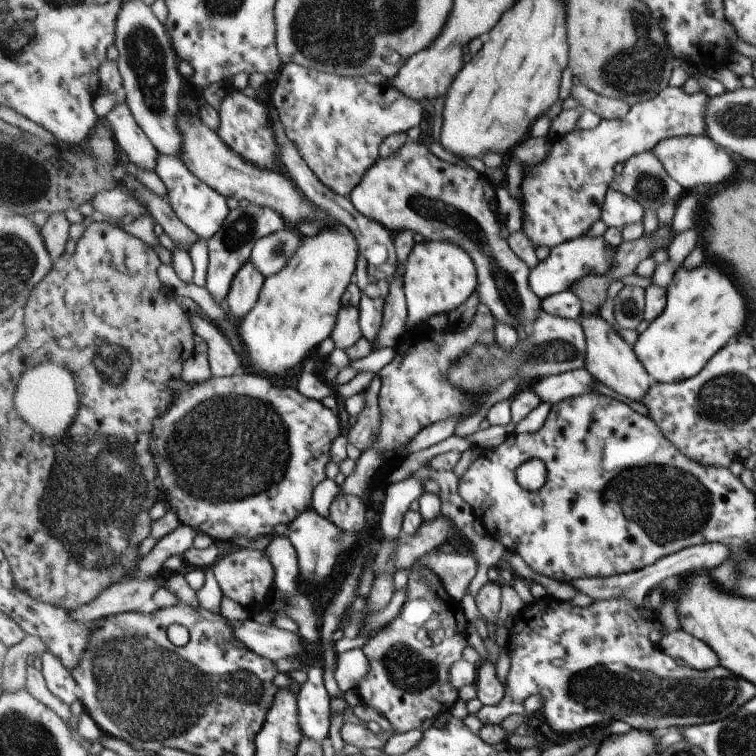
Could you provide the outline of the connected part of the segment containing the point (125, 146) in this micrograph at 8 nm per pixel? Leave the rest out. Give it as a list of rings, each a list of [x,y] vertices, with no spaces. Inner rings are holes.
[[[126,101],[117,104],[105,118],[112,127],[116,143],[129,160],[139,164],[139,168],[155,170],[159,151],[137,124],[129,104]]]

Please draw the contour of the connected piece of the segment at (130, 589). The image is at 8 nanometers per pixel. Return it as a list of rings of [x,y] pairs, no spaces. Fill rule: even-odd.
[[[163,577],[161,578],[148,578],[143,580],[123,580],[121,583],[114,583],[109,588],[106,588],[101,595],[95,597],[95,600],[91,600],[89,604],[85,604],[81,608],[75,608],[71,612],[71,618],[79,622],[95,622],[98,619],[104,617],[117,615],[119,613],[130,613],[130,612],[143,612],[151,613],[157,611],[155,606],[155,592],[159,590],[160,586],[163,586]]]

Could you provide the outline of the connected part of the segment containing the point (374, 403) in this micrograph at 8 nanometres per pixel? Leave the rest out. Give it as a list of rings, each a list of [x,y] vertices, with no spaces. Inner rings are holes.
[[[380,395],[367,396],[367,406],[357,417],[356,423],[348,432],[348,441],[359,451],[368,451],[375,446],[382,428],[382,408]]]

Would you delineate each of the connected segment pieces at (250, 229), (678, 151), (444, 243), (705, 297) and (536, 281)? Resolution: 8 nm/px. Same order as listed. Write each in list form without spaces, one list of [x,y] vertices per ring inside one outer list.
[[[250,203],[248,206],[238,206],[229,213],[223,228],[207,242],[209,264],[206,274],[206,287],[219,304],[230,295],[234,278],[249,262],[255,243],[270,234],[285,230],[288,226],[290,225],[286,222],[286,217],[281,212],[269,208],[269,206]]]
[[[707,135],[685,136],[663,140],[661,144],[657,144],[654,152],[677,182],[680,182],[684,188],[693,190],[701,186],[715,186],[733,174],[735,170],[733,160],[721,145],[719,147],[720,149],[717,149],[714,140]]]
[[[423,240],[413,248],[406,262],[404,289],[408,302],[407,330],[428,322],[431,316],[449,314],[467,302],[478,290],[478,269],[474,258],[459,244],[449,240]]]
[[[655,248],[652,260],[656,264],[678,262],[675,280],[668,288],[667,304],[663,314],[650,322],[642,332],[633,350],[643,362],[647,372],[657,383],[675,383],[697,376],[711,359],[723,350],[743,326],[745,304],[739,300],[733,284],[715,266],[701,266],[697,270],[681,268],[683,262],[672,257],[668,250]]]
[[[588,235],[580,236],[569,240],[569,242],[560,244],[558,247],[552,248],[548,257],[541,261],[531,271],[531,287],[533,292],[538,294],[541,300],[549,298],[560,292],[571,291],[571,286],[579,280],[583,280],[585,276],[608,276],[611,266],[613,266],[613,258],[617,256],[619,248],[611,248],[607,246],[604,236],[591,237]]]

